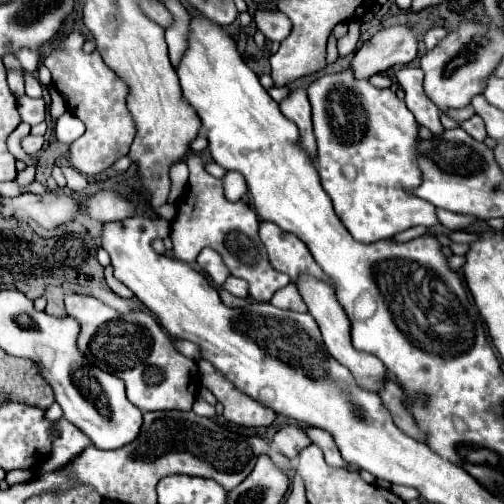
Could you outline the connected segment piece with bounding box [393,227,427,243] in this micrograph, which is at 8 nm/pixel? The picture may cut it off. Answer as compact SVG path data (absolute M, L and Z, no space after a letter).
M413 227L413 229L407 229L407 231L403 231L403 233L399 233L397 237L393 237L393 241L397 241L397 243L405 243L405 241L409 241L409 239L415 239L415 237L421 237L421 235L425 235L425 227Z

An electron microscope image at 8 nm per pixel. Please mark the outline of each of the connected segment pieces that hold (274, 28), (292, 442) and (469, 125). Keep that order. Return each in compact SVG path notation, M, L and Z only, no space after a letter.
M259 7L255 13L255 23L257 23L257 29L269 41L283 41L291 31L291 21L285 17L285 13L277 9Z
M283 427L275 433L271 447L283 453L287 459L295 459L303 447L307 447L311 441L305 435L301 427Z
M473 115L471 119L463 121L463 123L461 123L461 127L463 127L463 129L465 129L473 139L477 139L477 141L485 141L485 139L487 139L485 123L483 123L483 119L481 119L479 115Z

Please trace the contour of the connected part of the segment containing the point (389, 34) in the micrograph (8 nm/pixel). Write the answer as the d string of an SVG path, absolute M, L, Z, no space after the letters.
M389 27L375 33L353 57L351 71L357 79L385 73L393 65L405 65L417 55L417 35L407 27Z

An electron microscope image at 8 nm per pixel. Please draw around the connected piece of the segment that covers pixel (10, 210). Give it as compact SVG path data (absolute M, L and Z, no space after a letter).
M23 193L17 197L1 197L1 215L17 219L39 221L45 229L55 229L57 225L71 221L79 213L79 205L69 195L31 195Z

